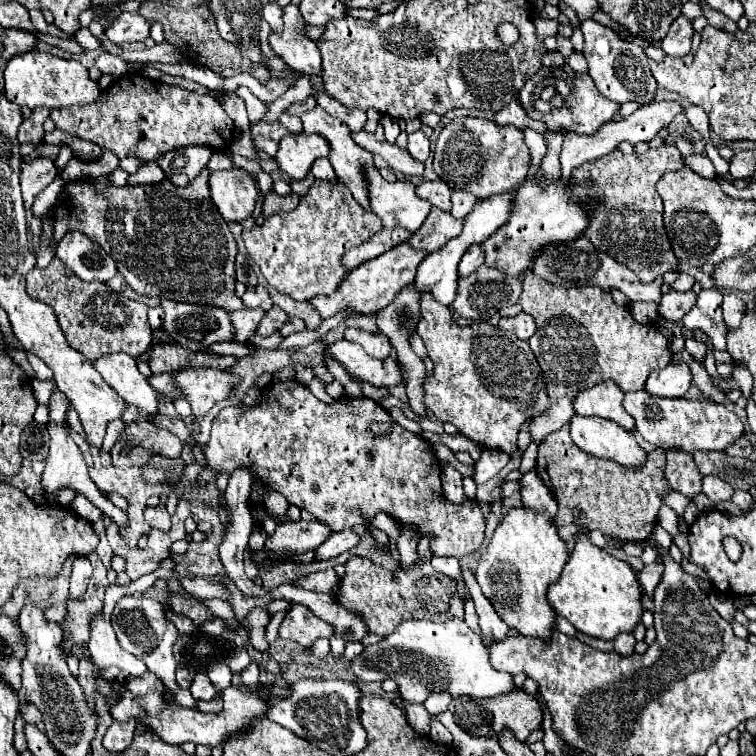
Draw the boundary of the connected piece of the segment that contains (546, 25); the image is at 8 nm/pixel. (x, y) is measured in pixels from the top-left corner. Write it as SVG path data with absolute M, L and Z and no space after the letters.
M535 17L533 25L535 25L535 31L537 31L537 39L543 41L545 37L549 35L557 35L557 29L559 29L559 19L549 19L549 17Z

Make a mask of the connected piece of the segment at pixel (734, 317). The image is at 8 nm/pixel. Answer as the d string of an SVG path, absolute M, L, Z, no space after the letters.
M727 295L723 301L723 315L725 315L725 323L727 327L737 327L741 323L741 317L745 315L745 303L735 295Z

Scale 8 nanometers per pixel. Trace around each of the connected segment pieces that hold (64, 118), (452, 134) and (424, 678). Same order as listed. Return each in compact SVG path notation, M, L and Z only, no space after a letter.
M141 73L121 75L91 105L53 109L51 119L57 129L93 141L119 159L139 157L145 161L153 161L167 151L195 143L205 143L215 151L223 151L231 145L235 129L233 119L211 95L167 85Z
M459 117L443 127L437 137L433 169L453 191L473 193L477 199L513 193L527 179L531 155L517 127L501 127L487 119Z
M451 617L447 625L435 625L429 631L423 631L423 621L405 621L397 627L397 631L389 637L383 637L379 643L369 645L359 653L349 665L347 673L351 679L361 683L385 681L387 677L399 685L399 695L411 703L423 703L431 691L449 691L453 697L469 695L469 697L495 697L501 693L513 691L513 675L499 673L489 663L489 651L481 643L481 639L467 627L465 619Z

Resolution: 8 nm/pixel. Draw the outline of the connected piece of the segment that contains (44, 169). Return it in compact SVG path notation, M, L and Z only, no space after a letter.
M35 157L21 163L21 191L25 209L31 209L35 197L55 179L55 165L49 157Z

